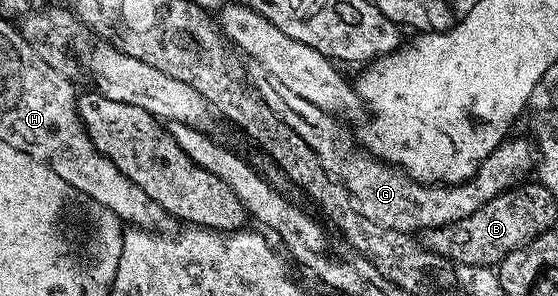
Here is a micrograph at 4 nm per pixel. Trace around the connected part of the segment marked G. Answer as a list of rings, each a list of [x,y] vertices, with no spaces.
[[[291,104],[281,110],[281,117],[293,132],[297,132],[309,144],[321,162],[321,168],[332,178],[336,178],[349,192],[355,201],[357,212],[365,216],[365,220],[373,220],[381,228],[391,228],[412,236],[424,230],[432,230],[445,224],[453,224],[457,220],[465,220],[465,216],[473,216],[481,204],[489,204],[493,196],[501,196],[501,192],[522,183],[532,173],[537,162],[537,151],[530,141],[523,138],[508,137],[477,168],[477,172],[468,182],[454,184],[428,184],[417,182],[404,174],[398,166],[391,166],[374,158],[363,149],[362,145],[354,144],[353,134],[345,130],[332,115],[324,110],[317,110],[306,104]]]

